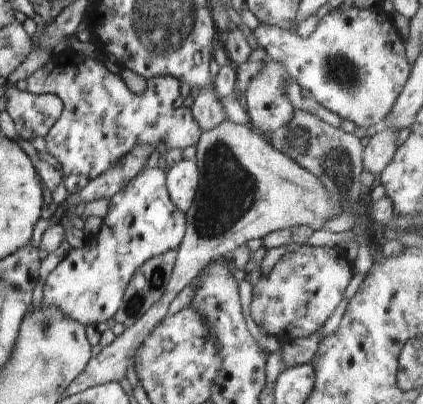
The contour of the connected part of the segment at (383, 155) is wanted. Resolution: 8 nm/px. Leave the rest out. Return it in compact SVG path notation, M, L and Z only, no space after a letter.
M382 125L378 127L377 133L364 147L363 169L378 177L394 156L397 136L398 131L394 129L384 128Z

